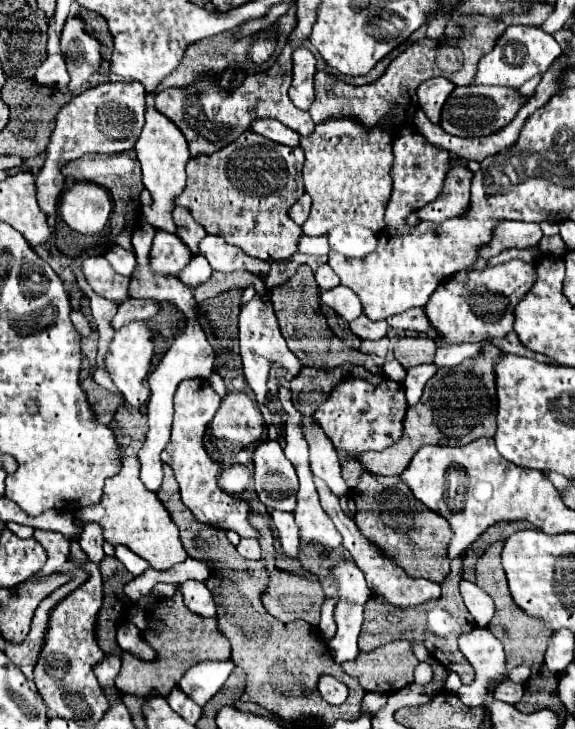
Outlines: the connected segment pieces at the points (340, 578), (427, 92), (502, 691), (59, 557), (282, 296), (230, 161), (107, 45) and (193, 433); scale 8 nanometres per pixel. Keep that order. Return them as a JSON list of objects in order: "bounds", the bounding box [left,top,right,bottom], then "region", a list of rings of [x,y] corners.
[{"bounds":[328,559,370,665],"region":[[[340,559],[338,567],[334,569],[334,577],[336,577],[336,585],[340,589],[340,603],[336,605],[338,631],[336,631],[336,637],[328,645],[330,645],[330,651],[332,651],[332,659],[340,665],[340,663],[346,663],[350,659],[356,659],[358,653],[360,653],[356,641],[358,641],[358,633],[360,633],[360,625],[362,625],[362,609],[364,609],[364,603],[370,597],[370,589],[364,581],[362,571],[352,561]]]},{"bounds":[418,77,454,123],"region":[[[436,77],[436,79],[428,79],[426,83],[422,83],[418,87],[418,101],[420,107],[426,115],[432,115],[432,123],[440,121],[440,111],[444,101],[448,99],[448,95],[452,93],[454,85],[448,79]]]},{"bounds":[494,681,524,705],"region":[[[504,681],[504,683],[500,683],[500,685],[494,689],[494,697],[496,697],[498,701],[510,703],[510,705],[518,703],[518,701],[522,699],[522,695],[524,695],[524,687],[522,687],[522,685],[516,685],[516,683],[512,683],[512,681]]]},{"bounds":[34,531,70,575],"region":[[[34,531],[34,539],[46,549],[48,553],[48,561],[44,565],[42,571],[38,571],[36,575],[50,575],[50,573],[58,573],[64,563],[68,561],[70,555],[70,541],[56,531]]]},{"bounds":[272,265,380,375],"region":[[[308,265],[298,267],[296,275],[290,277],[290,281],[282,287],[272,289],[272,303],[274,311],[280,323],[282,337],[288,343],[288,349],[302,361],[304,367],[314,367],[314,369],[336,369],[344,363],[352,365],[362,365],[370,373],[380,375],[380,367],[374,363],[370,355],[362,355],[360,351],[354,351],[346,347],[328,327],[326,317],[320,313],[320,303],[318,303],[318,285],[314,279],[314,273]]]},{"bounds":[176,131,304,261],"region":[[[246,131],[224,149],[188,161],[188,183],[176,205],[190,209],[210,235],[224,237],[260,261],[290,259],[302,237],[302,229],[288,217],[288,209],[304,193],[302,163],[300,147],[286,147]]]},{"bounds":[78,9,112,61],"region":[[[80,9],[78,11],[78,17],[82,17],[86,21],[86,31],[88,33],[94,33],[94,37],[100,41],[102,45],[102,57],[108,61],[110,59],[110,49],[112,49],[112,35],[106,31],[106,21],[92,13],[92,11],[86,11],[86,9]]]},{"bounds":[160,379,260,539],"region":[[[186,379],[180,383],[176,397],[174,397],[174,425],[172,425],[172,437],[166,449],[162,451],[160,459],[162,463],[168,463],[174,471],[174,477],[180,485],[180,497],[182,503],[192,511],[194,519],[198,519],[204,525],[210,525],[214,529],[222,531],[236,531],[240,539],[260,539],[260,533],[250,525],[248,513],[250,507],[244,499],[238,499],[234,495],[228,495],[218,487],[218,475],[220,465],[206,453],[204,449],[204,433],[208,423],[212,421],[214,413],[220,407],[218,393],[210,387],[206,379]]]}]

